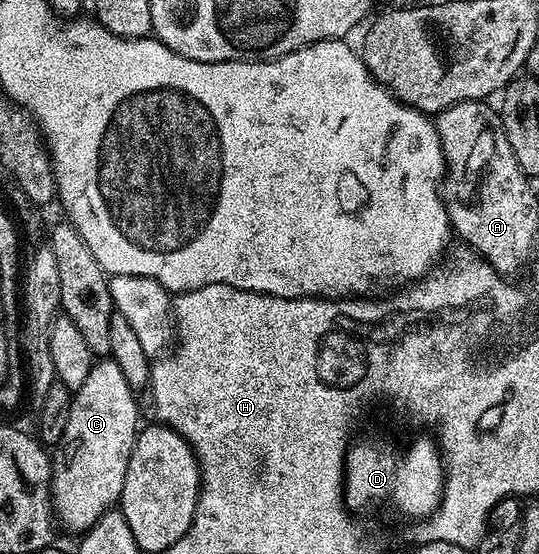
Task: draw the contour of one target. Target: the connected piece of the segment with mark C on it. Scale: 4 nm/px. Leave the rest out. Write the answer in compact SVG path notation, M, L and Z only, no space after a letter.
M99 358L92 363L85 382L71 398L69 420L63 439L53 452L51 465L51 502L58 523L71 532L82 534L92 528L103 512L119 503L125 486L129 454L141 431L136 389L129 386L121 366L113 358Z

